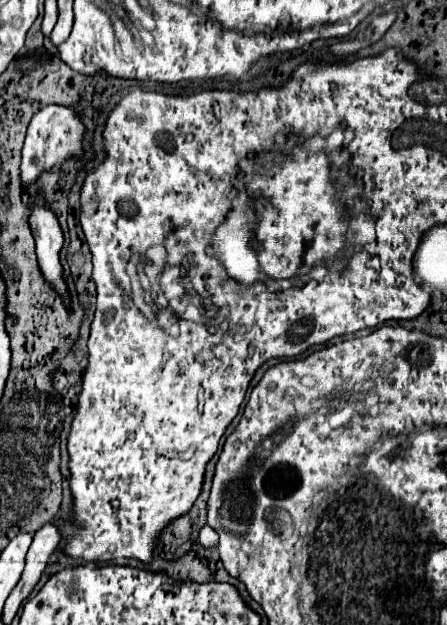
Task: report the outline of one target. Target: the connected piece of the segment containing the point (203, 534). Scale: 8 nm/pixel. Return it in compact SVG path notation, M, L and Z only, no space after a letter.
M204 525L204 527L200 529L200 543L202 543L204 547L216 547L216 545L218 545L218 535L212 531L210 525Z

